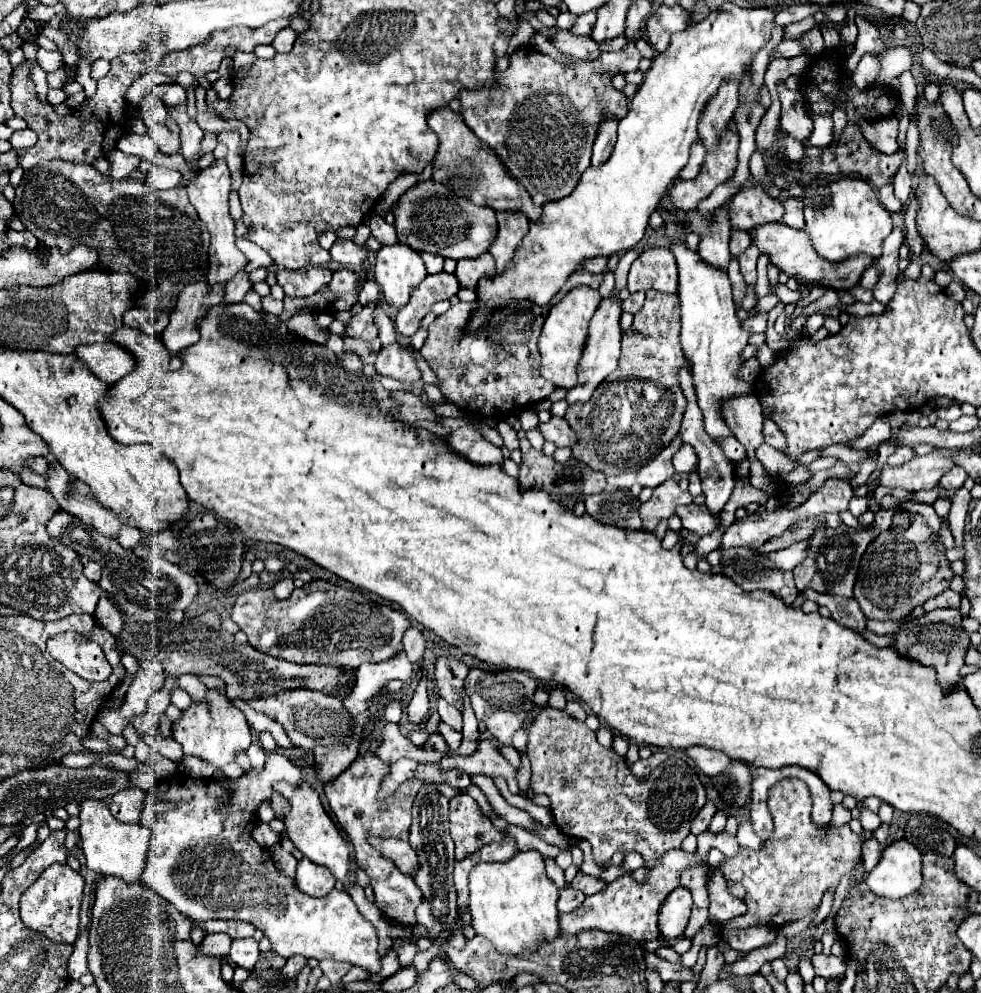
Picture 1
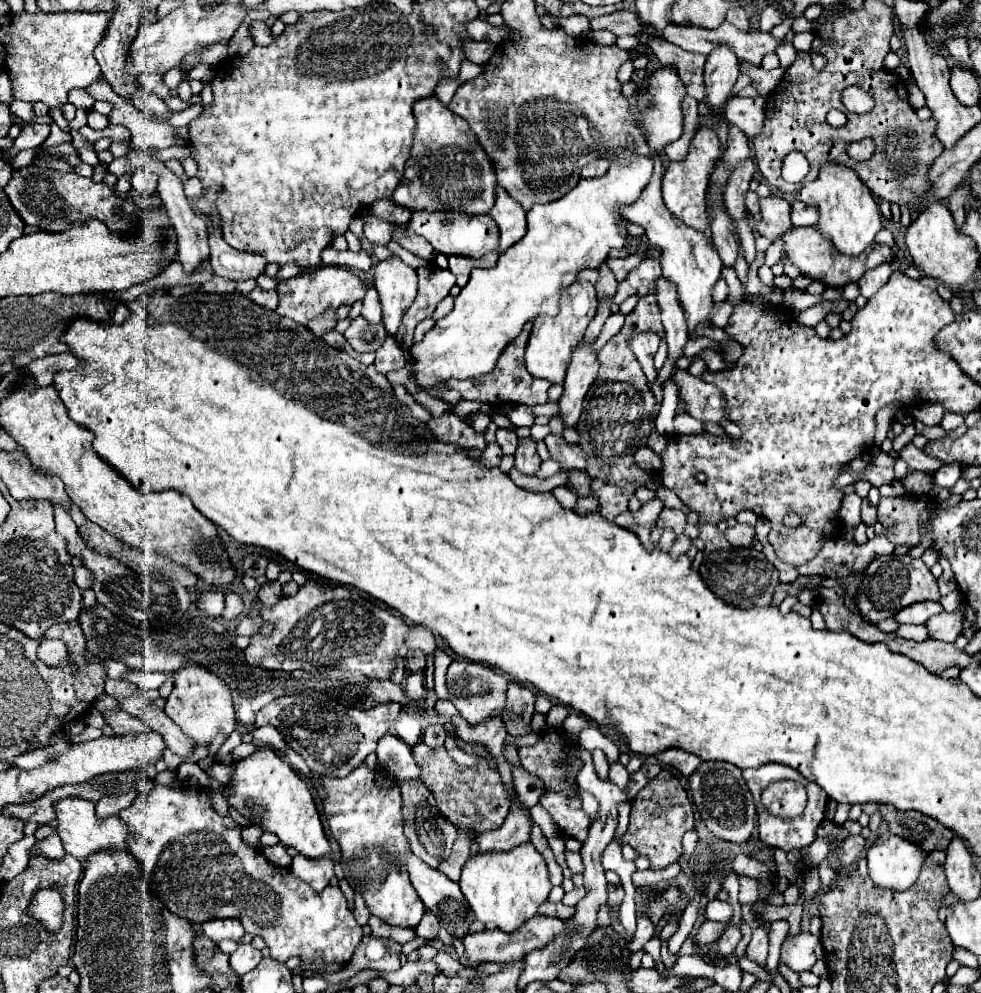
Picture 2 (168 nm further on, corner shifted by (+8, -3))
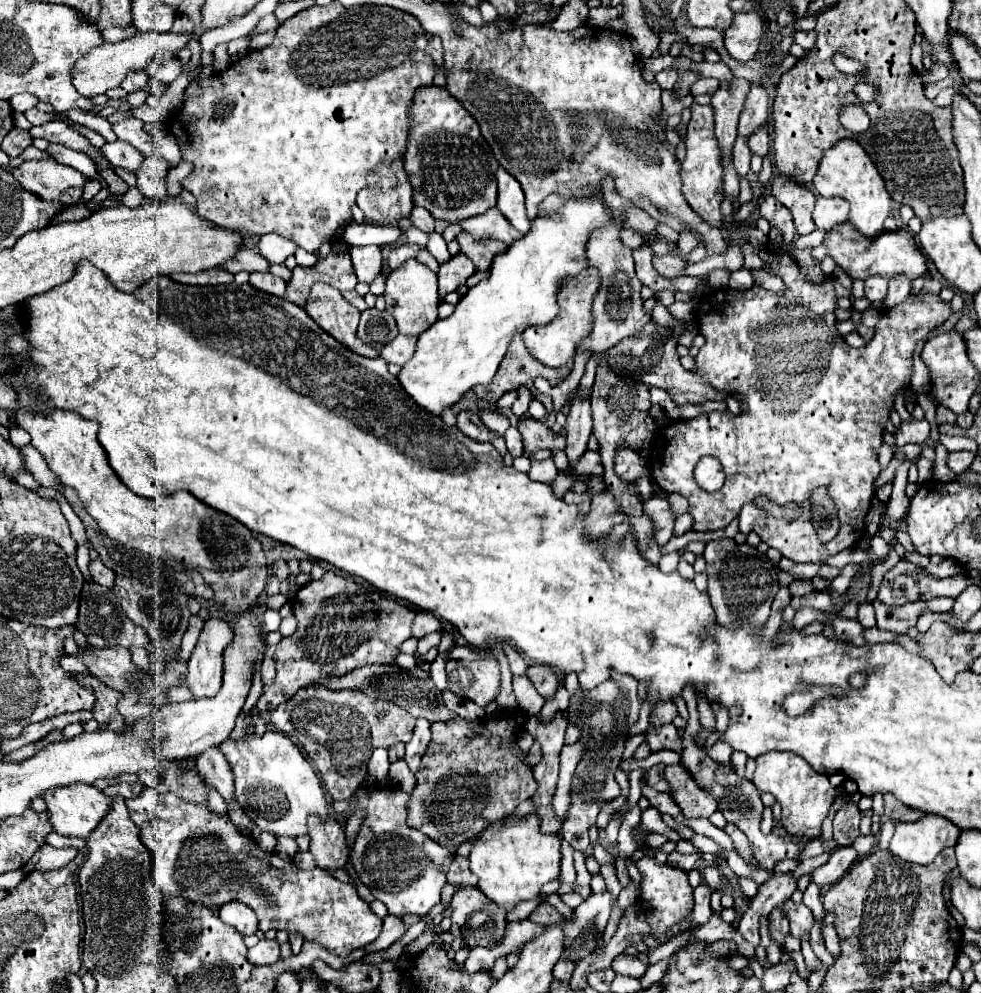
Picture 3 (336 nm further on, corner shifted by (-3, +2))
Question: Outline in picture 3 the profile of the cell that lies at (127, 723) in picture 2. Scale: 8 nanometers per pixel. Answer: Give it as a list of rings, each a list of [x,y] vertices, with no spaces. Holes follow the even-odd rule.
[[[70,674],[80,686],[86,686],[90,690],[94,690],[96,702],[92,706],[92,714],[94,720],[98,722],[98,726],[102,730],[112,730],[112,732],[122,732],[124,730],[124,718],[120,716],[120,712],[116,710],[118,700],[122,698],[120,692],[104,686],[98,678],[94,676],[84,676],[84,674]]]

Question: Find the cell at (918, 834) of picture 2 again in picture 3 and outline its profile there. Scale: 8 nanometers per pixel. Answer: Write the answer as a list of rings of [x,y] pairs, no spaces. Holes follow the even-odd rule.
[[[884,794],[884,806],[886,806],[886,816],[892,818],[894,822],[916,822],[918,818],[924,816],[922,812],[912,810],[902,802],[898,802],[892,794]]]

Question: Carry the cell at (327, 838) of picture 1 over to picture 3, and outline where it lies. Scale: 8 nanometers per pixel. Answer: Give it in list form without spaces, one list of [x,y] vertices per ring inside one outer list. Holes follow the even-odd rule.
[[[264,732],[262,736],[250,734],[240,740],[226,740],[220,744],[220,750],[224,752],[226,760],[232,766],[234,782],[236,782],[236,800],[244,808],[244,812],[250,816],[250,820],[264,832],[270,832],[274,836],[300,836],[306,834],[306,820],[308,816],[316,814],[320,818],[328,816],[328,802],[324,798],[324,790],[320,784],[320,778],[300,752],[300,748],[286,738],[280,732]]]

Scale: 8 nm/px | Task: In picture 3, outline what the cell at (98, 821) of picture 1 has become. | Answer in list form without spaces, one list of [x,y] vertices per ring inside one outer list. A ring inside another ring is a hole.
[[[74,784],[74,786],[60,786],[54,790],[46,790],[46,794],[42,794],[44,802],[46,802],[46,812],[50,818],[52,828],[58,834],[64,836],[78,836],[82,840],[86,840],[90,836],[90,832],[98,826],[98,822],[106,816],[106,812],[110,810],[110,798],[94,788],[94,786],[86,786],[86,784]]]

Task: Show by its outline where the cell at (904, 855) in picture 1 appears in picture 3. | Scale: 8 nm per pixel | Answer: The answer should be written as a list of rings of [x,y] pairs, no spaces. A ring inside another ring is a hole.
[[[930,816],[918,822],[898,822],[890,840],[890,852],[906,862],[930,864],[944,848],[956,846],[960,828],[942,816]]]

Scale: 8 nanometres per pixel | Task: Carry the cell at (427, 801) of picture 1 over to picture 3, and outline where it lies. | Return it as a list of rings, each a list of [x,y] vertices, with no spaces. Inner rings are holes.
[[[417,718],[413,736],[405,745],[404,760],[410,770],[415,774],[421,763],[423,754],[431,740],[430,722],[425,718]]]

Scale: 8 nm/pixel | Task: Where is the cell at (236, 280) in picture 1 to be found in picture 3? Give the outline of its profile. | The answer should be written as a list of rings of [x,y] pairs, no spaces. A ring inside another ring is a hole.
[[[264,234],[260,238],[258,250],[260,254],[270,262],[270,264],[282,264],[288,256],[294,256],[298,246],[294,246],[294,242],[290,242],[288,238],[282,238],[278,234]]]

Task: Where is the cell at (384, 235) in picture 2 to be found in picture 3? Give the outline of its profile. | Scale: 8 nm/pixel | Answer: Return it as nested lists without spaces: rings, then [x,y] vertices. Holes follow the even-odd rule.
[[[396,158],[396,162],[392,164],[382,164],[376,166],[370,172],[370,178],[366,180],[366,186],[358,192],[358,206],[364,212],[366,220],[372,224],[380,224],[380,226],[396,226],[400,218],[410,216],[412,210],[412,186],[408,182],[408,174],[404,170],[404,164],[400,158]]]

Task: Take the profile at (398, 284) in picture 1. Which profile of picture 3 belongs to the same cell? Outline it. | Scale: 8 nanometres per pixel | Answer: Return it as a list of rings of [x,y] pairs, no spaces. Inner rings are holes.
[[[408,260],[400,268],[392,270],[386,278],[386,312],[396,318],[400,334],[420,336],[426,328],[430,328],[438,320],[438,278],[436,274],[420,264],[418,260]]]

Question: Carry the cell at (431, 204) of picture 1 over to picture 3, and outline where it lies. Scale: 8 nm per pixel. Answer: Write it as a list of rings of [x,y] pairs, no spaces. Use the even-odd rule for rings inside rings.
[[[490,208],[490,210],[486,210],[486,214],[472,216],[464,222],[460,222],[460,226],[466,232],[470,232],[474,238],[494,238],[494,240],[502,240],[508,246],[514,240],[522,238],[522,234],[510,226],[510,222],[502,216],[502,212],[498,208]]]

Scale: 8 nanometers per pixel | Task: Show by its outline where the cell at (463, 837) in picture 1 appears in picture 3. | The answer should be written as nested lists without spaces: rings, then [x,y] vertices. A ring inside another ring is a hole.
[[[458,858],[452,862],[450,870],[448,870],[448,882],[454,886],[476,886],[478,878],[474,878],[474,874],[468,868],[468,860],[466,858]]]

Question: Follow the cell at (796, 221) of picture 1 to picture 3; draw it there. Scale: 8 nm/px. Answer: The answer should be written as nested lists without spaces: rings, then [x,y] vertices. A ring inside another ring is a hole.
[[[816,196],[814,222],[822,230],[832,230],[836,224],[842,224],[848,220],[848,210],[850,210],[850,204],[844,198]]]

